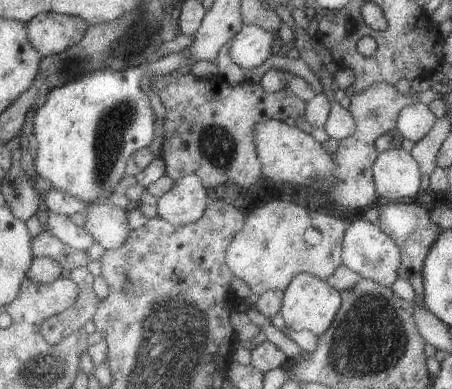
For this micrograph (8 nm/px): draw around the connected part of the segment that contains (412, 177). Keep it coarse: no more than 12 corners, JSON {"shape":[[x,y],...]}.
{"shape":[[399,148],[377,153],[377,197],[417,194],[421,171]]}

